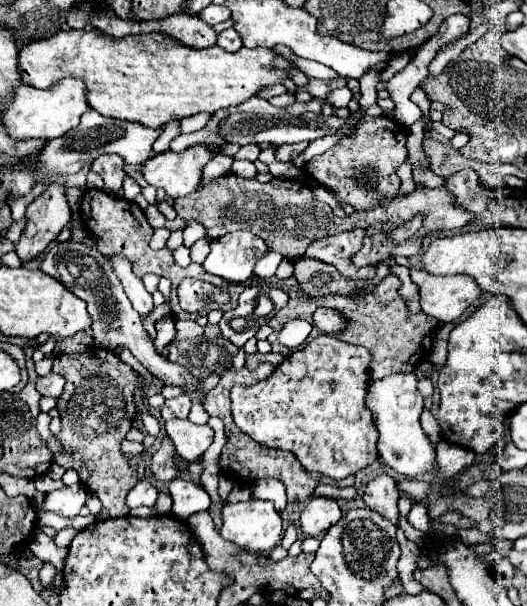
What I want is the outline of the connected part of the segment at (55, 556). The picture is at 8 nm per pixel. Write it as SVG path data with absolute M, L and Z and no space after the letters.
M39 528L33 534L33 542L37 542L37 544L31 544L33 546L31 552L37 554L37 558L41 558L43 562L51 562L57 570L63 568L63 562L65 562L65 556L67 556L67 548L55 546L55 542L51 538L47 538L47 534L43 534Z

